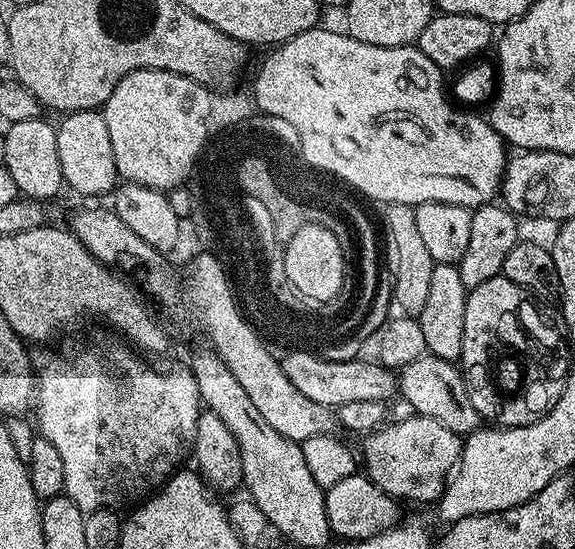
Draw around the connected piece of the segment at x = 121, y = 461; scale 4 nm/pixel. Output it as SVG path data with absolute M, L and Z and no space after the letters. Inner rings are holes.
M116 337L113 338L107 339L106 342L97 342L94 346L87 347L86 350L77 350L70 358L64 358L63 355L49 350L53 348L45 348L42 349L45 351L38 358L36 355L32 359L37 379L37 392L35 395L35 414L37 410L37 420L35 418L36 433L40 437L51 440L51 444L55 444L55 448L59 451L59 457L63 459L63 476L65 477L63 493L80 510L86 512L122 508L121 506L127 505L128 502L133 502L132 504L140 503L150 497L158 488L164 486L173 477L178 467L182 465L180 462L184 460L185 453L188 450L190 453L194 449L195 432L199 424L199 416L203 413L203 403L199 396L199 384L195 384L195 376L192 370L188 368L182 368L182 370L156 370L155 367L148 366L144 362L146 359L132 345L126 344Z

